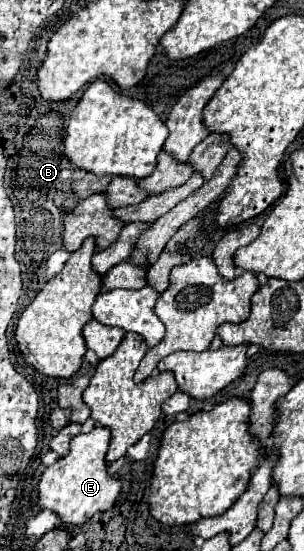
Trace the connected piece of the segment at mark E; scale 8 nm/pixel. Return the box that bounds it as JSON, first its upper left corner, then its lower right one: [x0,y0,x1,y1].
[38,426,122,524]

